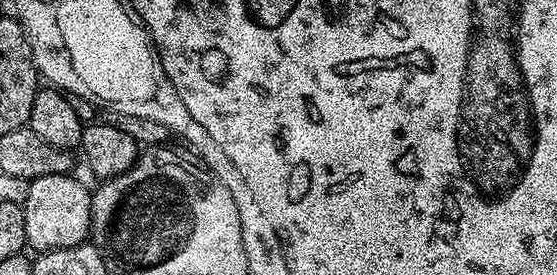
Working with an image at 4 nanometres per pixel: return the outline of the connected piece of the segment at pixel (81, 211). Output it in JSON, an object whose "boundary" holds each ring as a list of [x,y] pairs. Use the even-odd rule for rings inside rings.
{"boundary":[[[71,174],[67,175],[47,175],[46,177],[38,177],[31,180],[28,184],[28,192],[26,193],[26,201],[22,204],[24,208],[24,242],[29,248],[33,247],[33,252],[39,253],[41,251],[53,251],[54,249],[66,249],[73,247],[79,243],[85,242],[89,238],[92,230],[92,191],[89,188],[84,188],[78,180],[72,179]]]}

